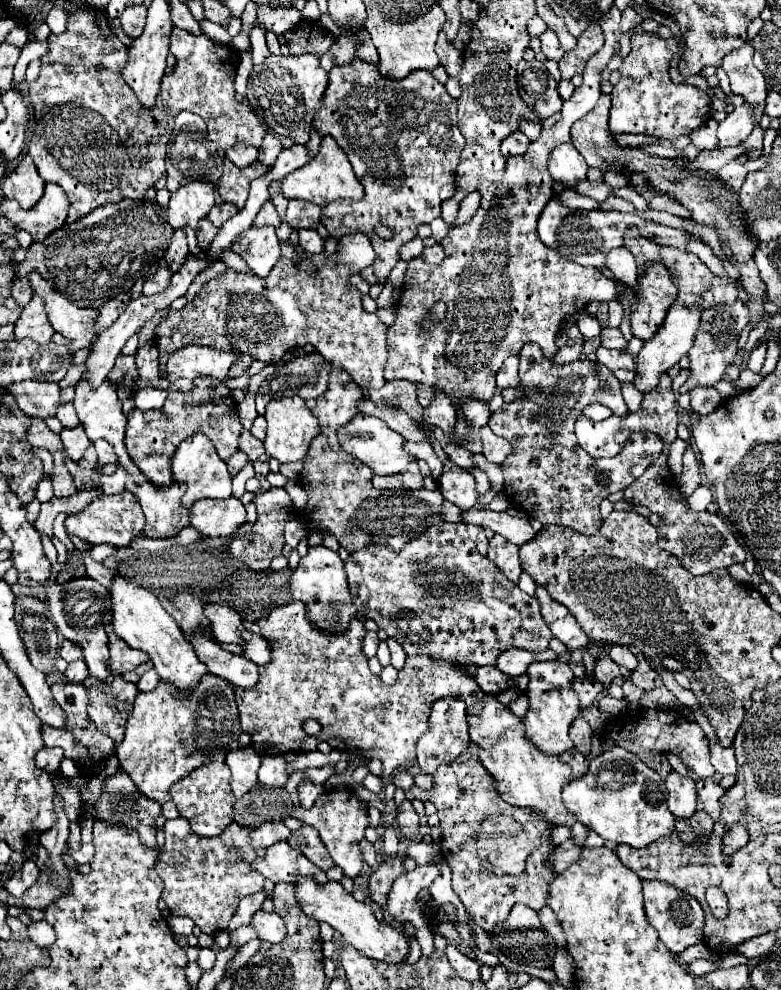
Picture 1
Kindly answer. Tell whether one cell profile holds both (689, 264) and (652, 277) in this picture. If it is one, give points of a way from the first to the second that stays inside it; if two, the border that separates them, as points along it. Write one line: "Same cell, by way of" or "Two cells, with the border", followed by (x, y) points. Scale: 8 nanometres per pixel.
Two cells, with the border (640, 273), (645, 271), (645, 266), (649, 262), (661, 262), (667, 270), (671, 271), (675, 286), (678, 288), (677, 300)

